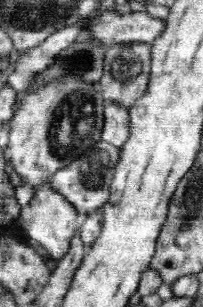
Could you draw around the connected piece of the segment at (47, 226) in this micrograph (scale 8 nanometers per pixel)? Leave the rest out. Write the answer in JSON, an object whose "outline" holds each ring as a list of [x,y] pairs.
{"outline":[[[49,183],[35,188],[33,197],[21,208],[20,216],[17,218],[23,232],[49,257],[56,260],[67,252],[75,232],[80,230],[81,219],[82,215],[73,203]]]}

